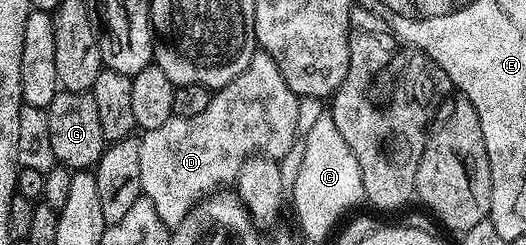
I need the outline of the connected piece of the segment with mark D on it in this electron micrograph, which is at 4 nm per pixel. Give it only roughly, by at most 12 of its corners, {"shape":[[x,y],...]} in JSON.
{"shape":[[269,54],[201,115],[139,137],[142,196],[177,226],[247,156],[297,143]]}

